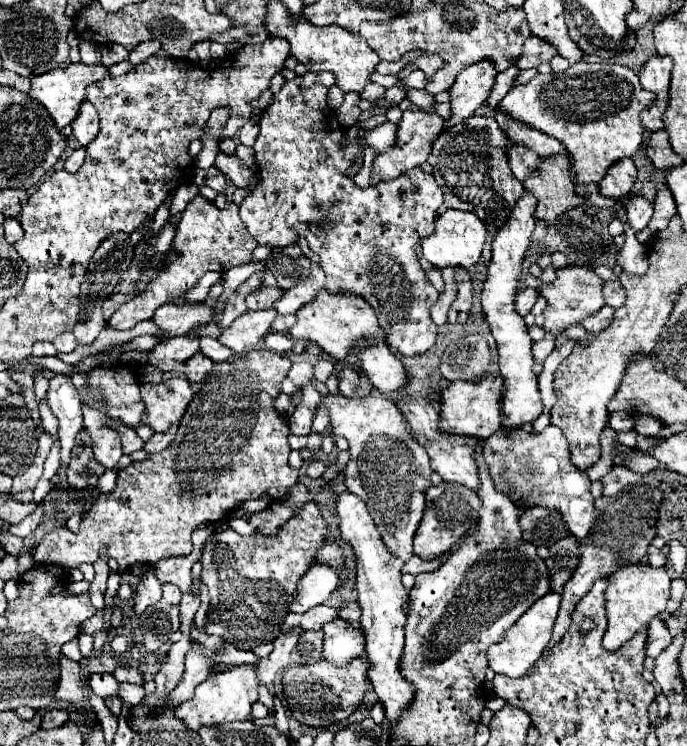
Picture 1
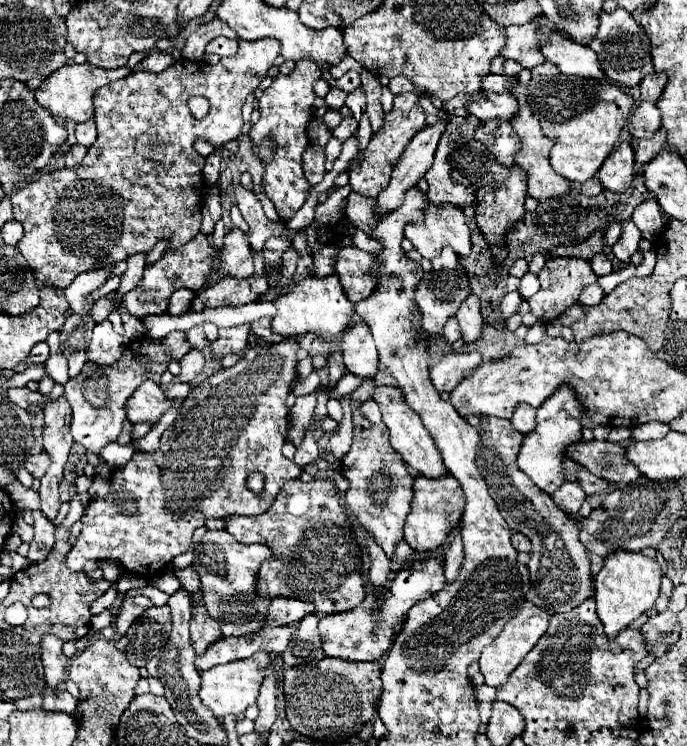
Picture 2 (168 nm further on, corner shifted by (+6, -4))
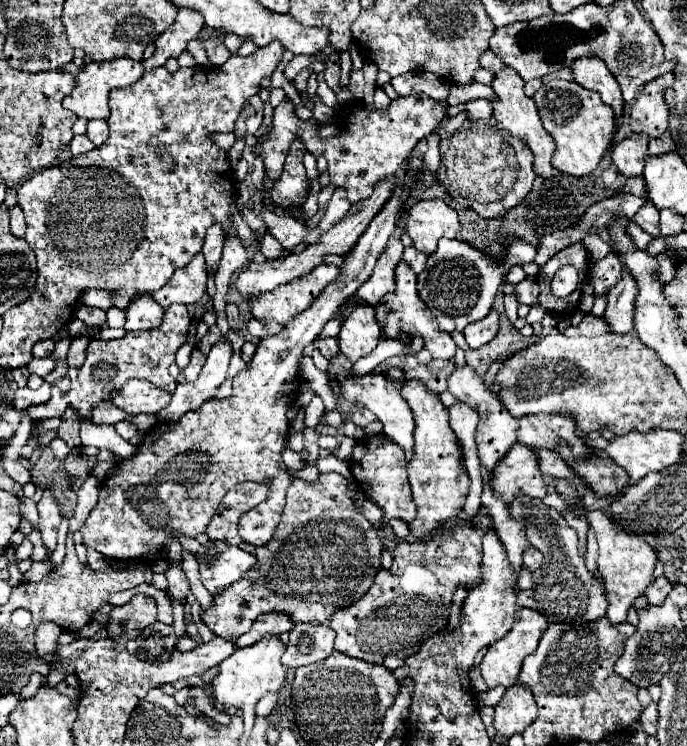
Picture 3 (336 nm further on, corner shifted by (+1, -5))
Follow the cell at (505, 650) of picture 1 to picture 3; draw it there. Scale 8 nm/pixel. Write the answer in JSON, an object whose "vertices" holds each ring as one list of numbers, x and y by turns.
{"vertices":[[519,608,517,614,515,614,515,622,513,622,513,628,509,630,507,636,503,636,501,640,497,640,495,644,489,646,489,652,485,654,485,658,481,660,479,668,481,668,481,676,485,680,485,684,489,688,495,688,495,686,513,686,517,684,517,678,519,678,519,672,521,672,521,664,523,660,535,652,543,632,547,630,547,620,545,616,541,616,539,612,533,612,529,608]]}

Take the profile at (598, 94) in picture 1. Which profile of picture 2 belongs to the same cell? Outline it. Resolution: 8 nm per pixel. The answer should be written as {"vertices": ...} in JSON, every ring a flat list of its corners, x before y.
{"vertices":[[536,75,536,77,532,77,532,81,528,83,526,89,528,89,528,105,532,107,534,115,538,117,542,131,556,141,552,147,552,153,550,153,552,169,568,181,584,183,584,181,592,179,598,173,598,169,602,167,604,159,614,151,614,147,620,139,620,133,636,103,634,97,616,83,608,83,608,81,600,81,600,79,584,79,578,75,572,75,572,77,570,75]]}

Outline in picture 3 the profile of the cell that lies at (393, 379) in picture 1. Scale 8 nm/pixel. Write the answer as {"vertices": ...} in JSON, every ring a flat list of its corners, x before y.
{"vertices":[[367,302,357,304,345,316,337,340,341,352,351,362,357,362,361,356,367,356,375,350,379,342,379,324,373,308]]}

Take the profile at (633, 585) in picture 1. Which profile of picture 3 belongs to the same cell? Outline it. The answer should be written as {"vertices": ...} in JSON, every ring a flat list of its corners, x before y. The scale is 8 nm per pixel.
{"vertices":[[589,512,587,522,591,528,595,528,595,538,599,544,599,558,597,558,597,570,601,574,601,584,605,588,605,596,609,602,607,618,613,624,627,620,627,610,633,606,633,600,641,594,645,594,647,586,653,582,653,566,657,562,655,550,639,536,633,536,629,532,619,532,619,528,609,520,603,512]]}

